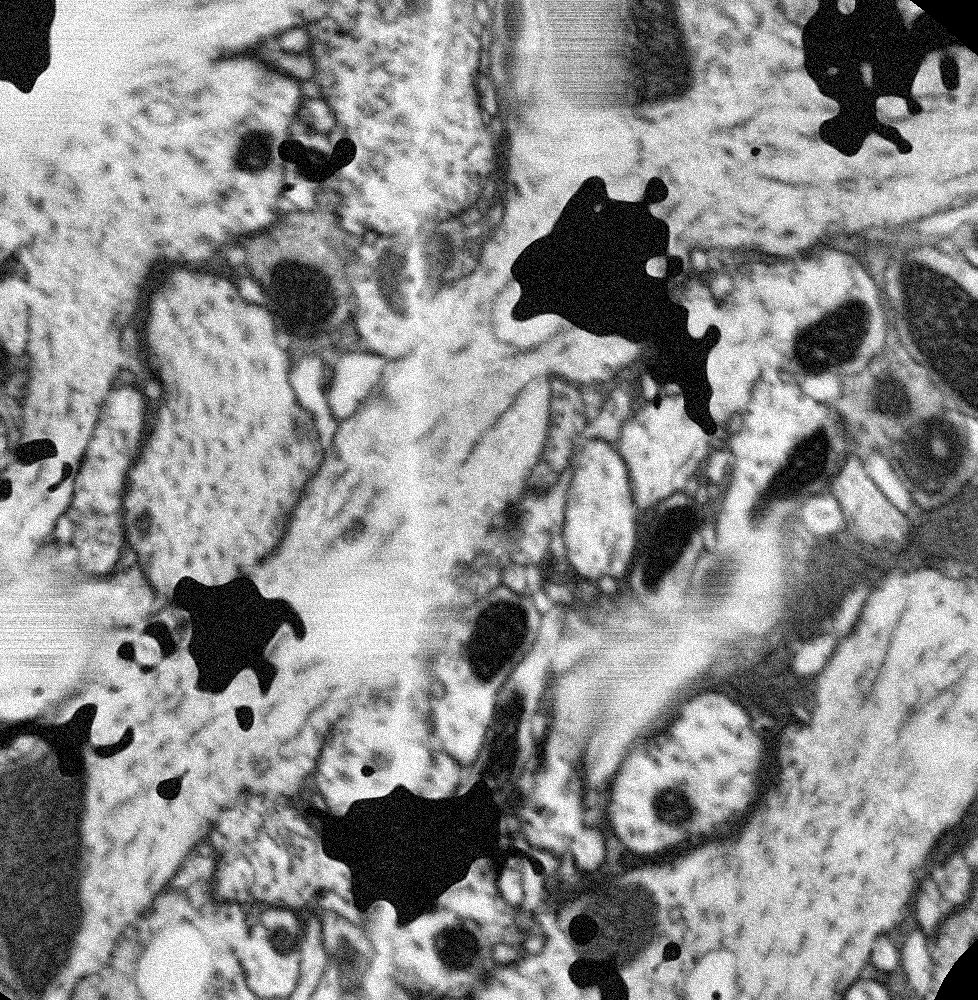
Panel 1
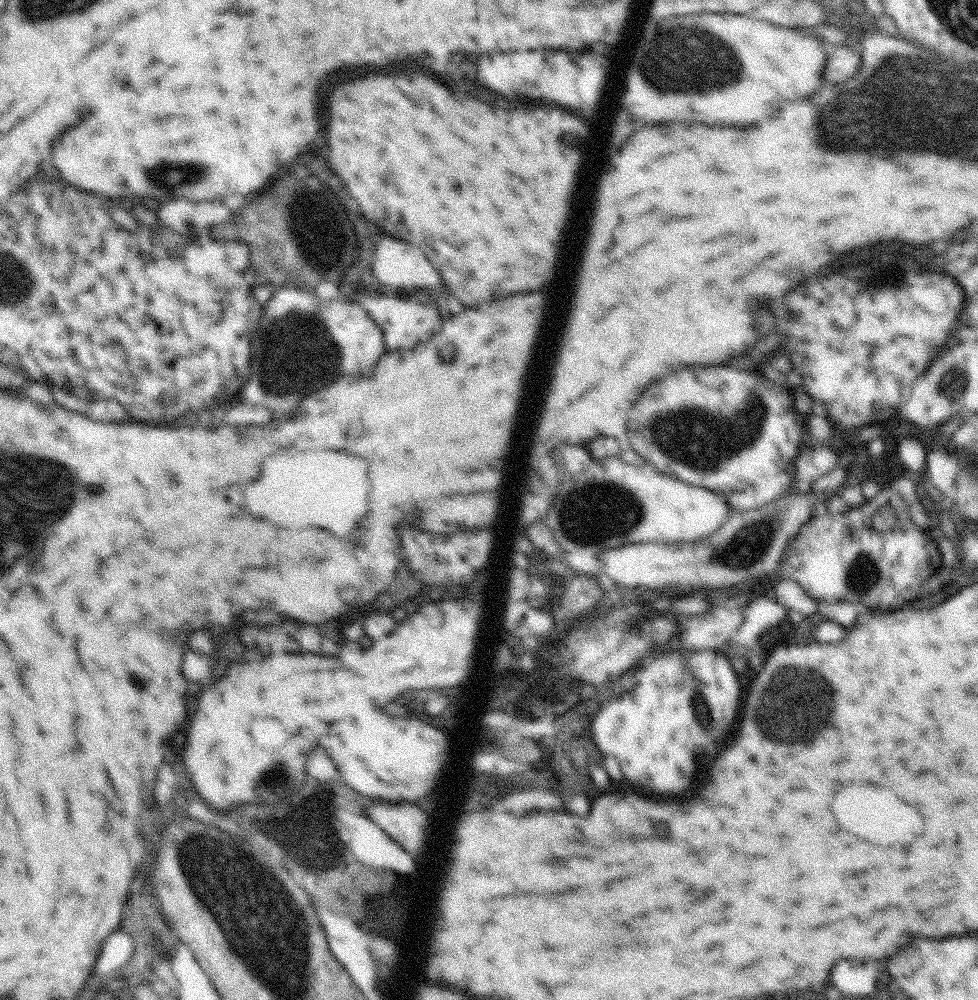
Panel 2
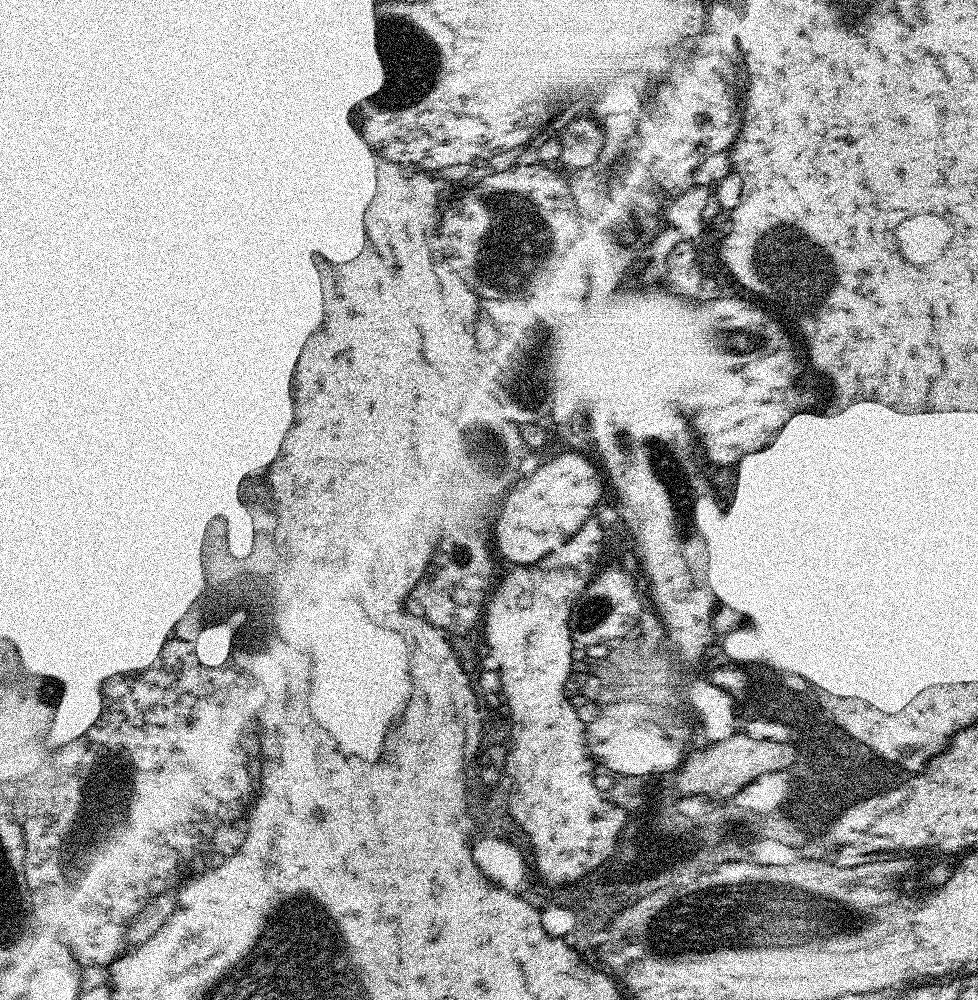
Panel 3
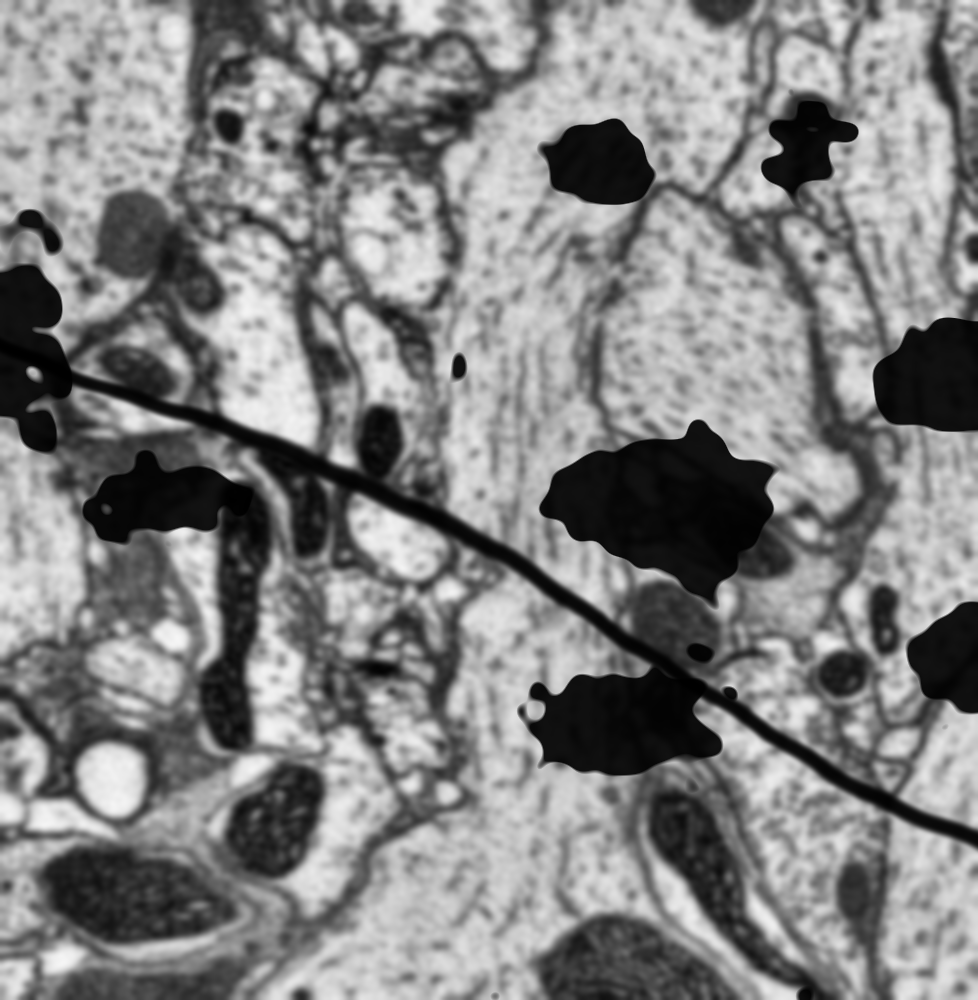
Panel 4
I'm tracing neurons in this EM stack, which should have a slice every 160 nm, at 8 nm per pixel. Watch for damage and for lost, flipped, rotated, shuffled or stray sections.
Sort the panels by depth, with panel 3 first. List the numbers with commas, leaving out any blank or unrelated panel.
3, 2, 1, 4

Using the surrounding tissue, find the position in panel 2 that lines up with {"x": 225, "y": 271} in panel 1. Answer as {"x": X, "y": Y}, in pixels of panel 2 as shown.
{"x": 346, "y": 173}

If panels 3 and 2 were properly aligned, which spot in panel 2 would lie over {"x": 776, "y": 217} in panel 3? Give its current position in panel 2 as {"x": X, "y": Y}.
{"x": 813, "y": 671}

